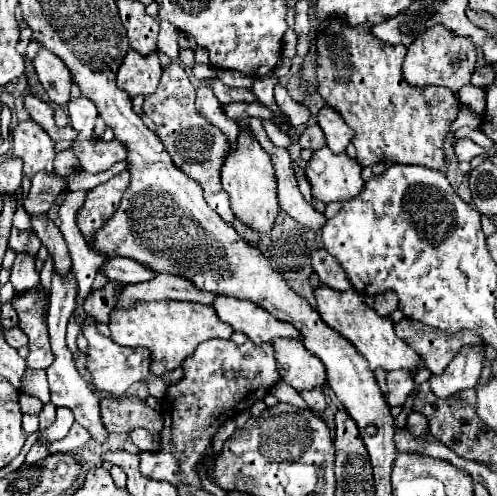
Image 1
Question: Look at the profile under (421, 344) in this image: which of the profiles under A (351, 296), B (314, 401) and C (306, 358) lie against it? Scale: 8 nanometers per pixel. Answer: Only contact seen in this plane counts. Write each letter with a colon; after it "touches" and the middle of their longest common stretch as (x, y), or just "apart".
A: touches (408, 344)
B: apart
C: apart

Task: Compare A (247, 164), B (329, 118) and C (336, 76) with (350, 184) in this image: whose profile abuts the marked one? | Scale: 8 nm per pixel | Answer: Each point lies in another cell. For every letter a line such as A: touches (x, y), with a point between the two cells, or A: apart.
A: apart
B: touches (333, 151)
C: touches (359, 162)

